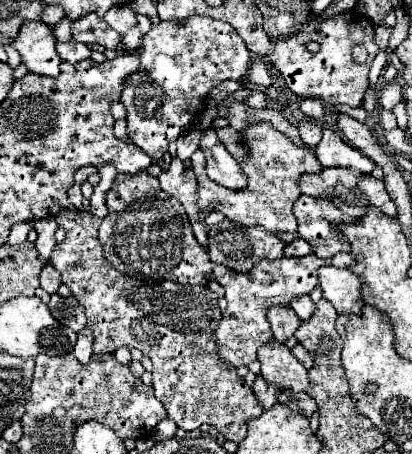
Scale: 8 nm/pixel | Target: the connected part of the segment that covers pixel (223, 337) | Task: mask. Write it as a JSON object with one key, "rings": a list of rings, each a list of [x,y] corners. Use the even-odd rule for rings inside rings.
{"rings":[[[308,254],[302,258],[278,258],[278,260],[260,260],[250,274],[236,274],[228,266],[214,266],[216,282],[226,290],[228,308],[222,314],[222,322],[218,324],[218,350],[220,358],[224,358],[234,368],[248,366],[256,360],[256,350],[272,340],[272,330],[266,320],[266,310],[272,306],[288,306],[288,302],[296,296],[310,294],[318,286],[318,268],[326,266],[326,260],[316,254]]]}

